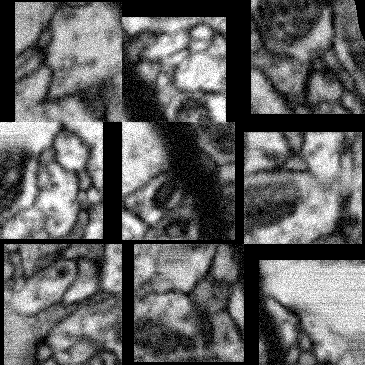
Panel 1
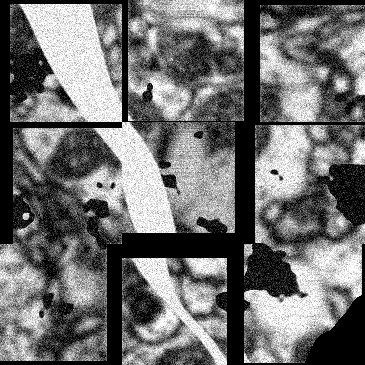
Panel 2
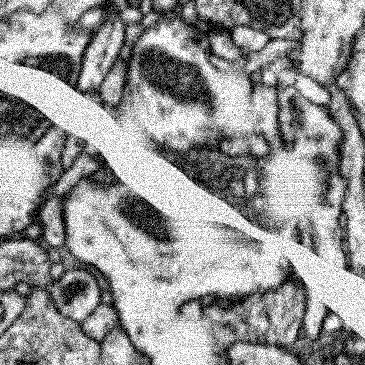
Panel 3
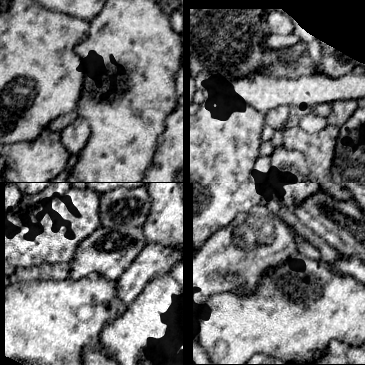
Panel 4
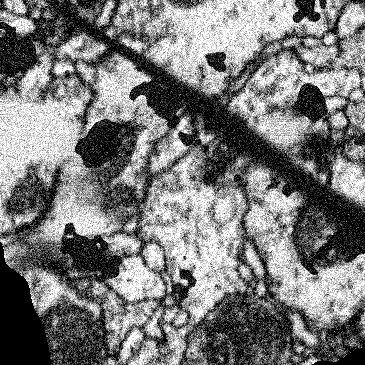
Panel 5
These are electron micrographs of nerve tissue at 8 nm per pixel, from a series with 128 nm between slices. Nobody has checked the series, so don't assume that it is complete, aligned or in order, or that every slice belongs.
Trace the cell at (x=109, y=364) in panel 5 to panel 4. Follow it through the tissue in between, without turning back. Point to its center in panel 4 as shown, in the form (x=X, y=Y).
(x=341, y=112)

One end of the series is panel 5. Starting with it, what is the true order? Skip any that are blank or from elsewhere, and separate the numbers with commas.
5, 4, 1, 2, 3

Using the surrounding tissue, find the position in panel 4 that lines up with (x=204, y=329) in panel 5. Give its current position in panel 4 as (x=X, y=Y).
(x=260, y=87)

